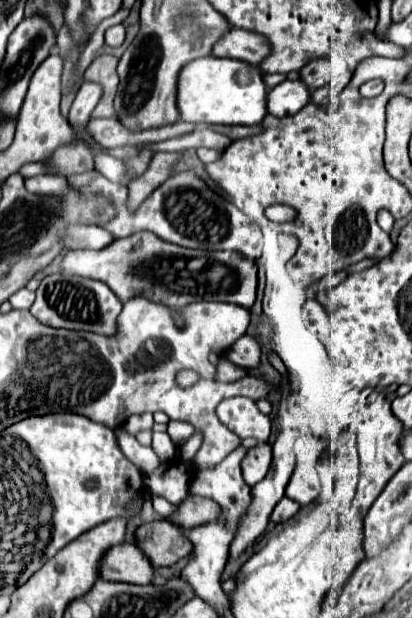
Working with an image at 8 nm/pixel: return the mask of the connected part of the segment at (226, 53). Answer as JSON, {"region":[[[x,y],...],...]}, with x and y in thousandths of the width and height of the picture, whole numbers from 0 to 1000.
{"region":[[[561,44],[522,73],[522,92],[566,92],[609,105],[629,105],[633,95],[653,89],[653,66],[629,57],[580,44]]]}

